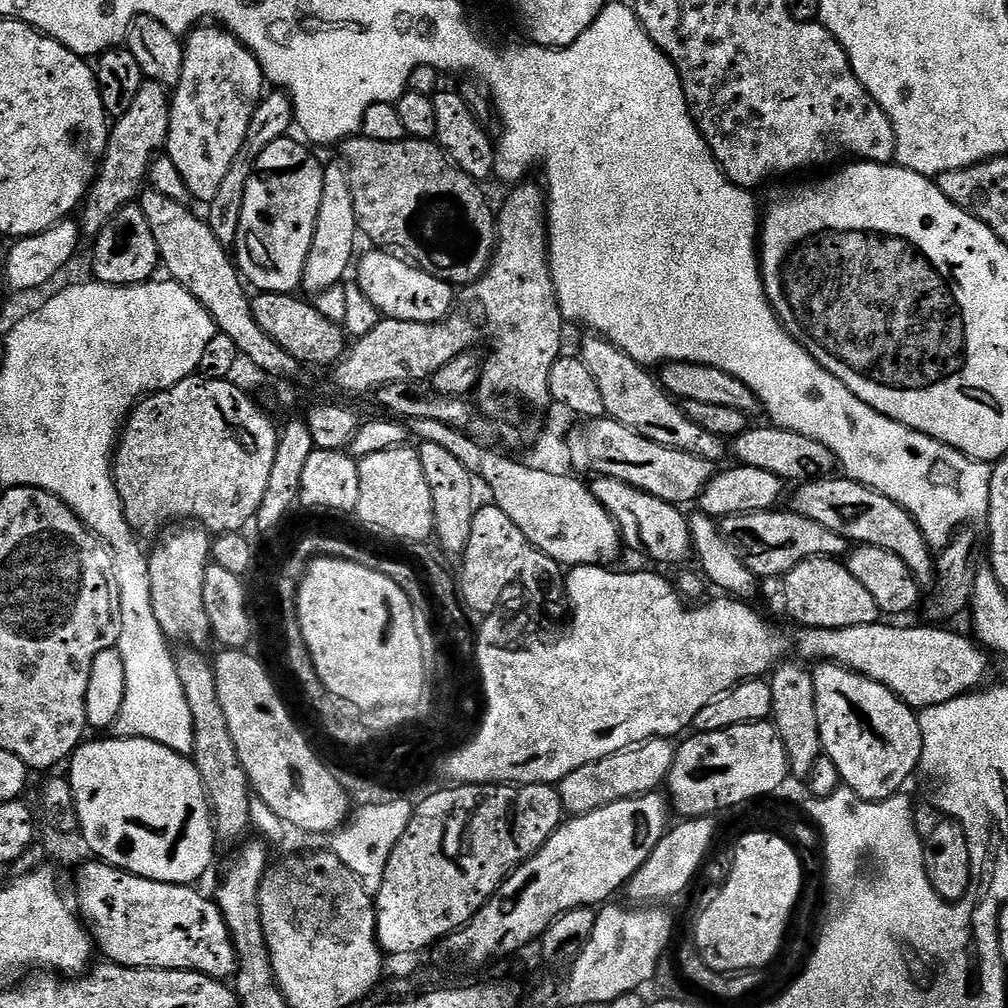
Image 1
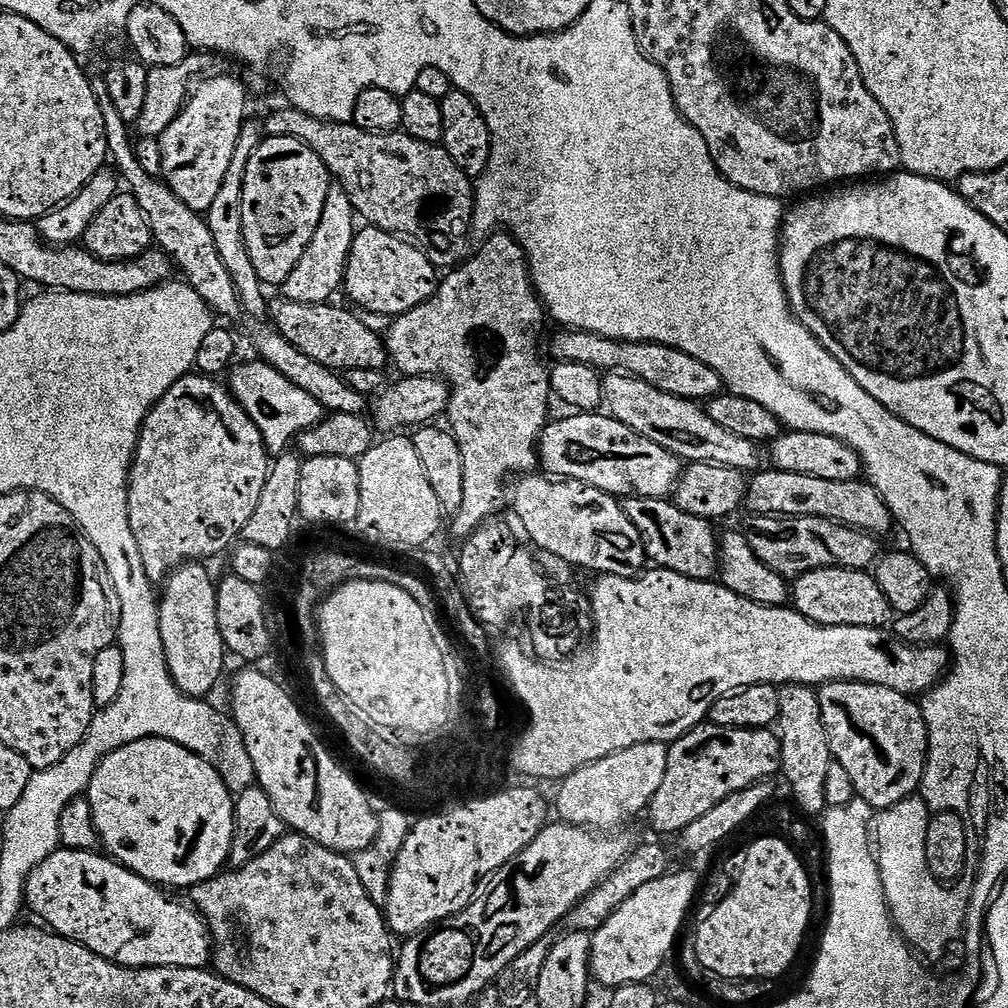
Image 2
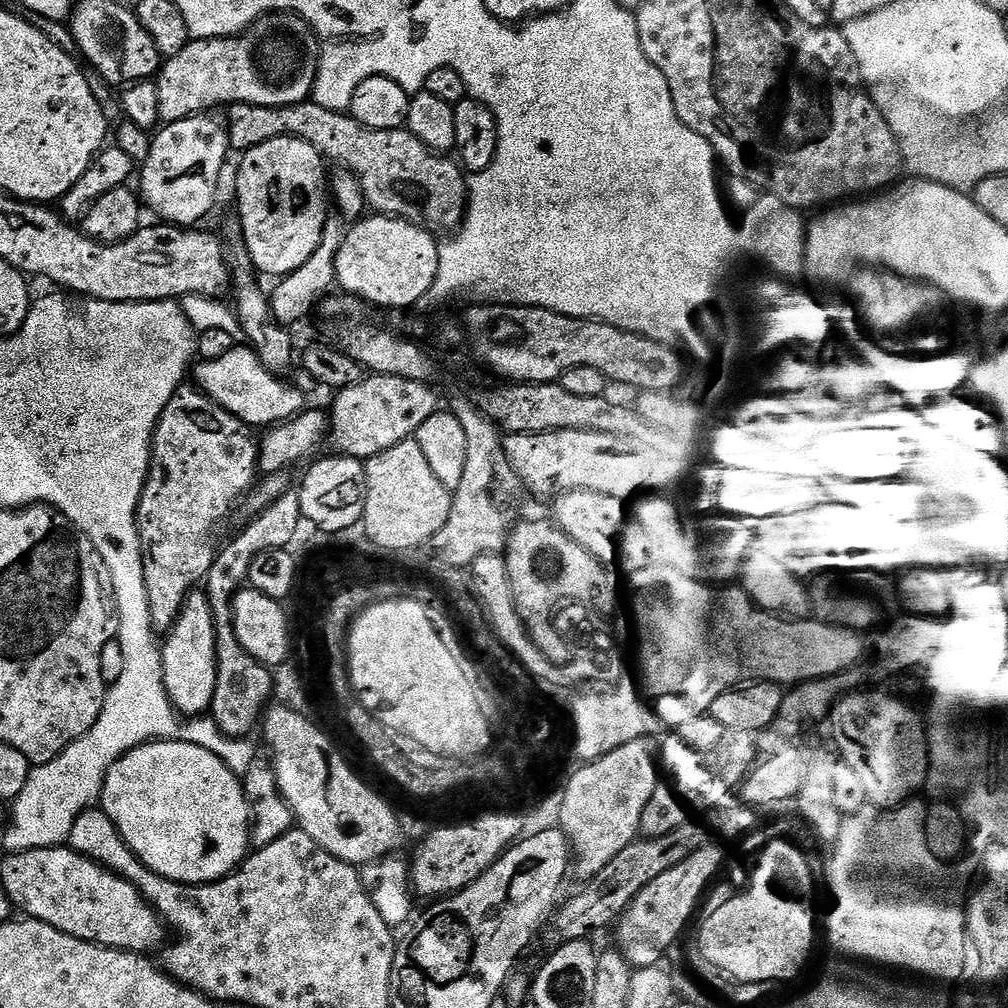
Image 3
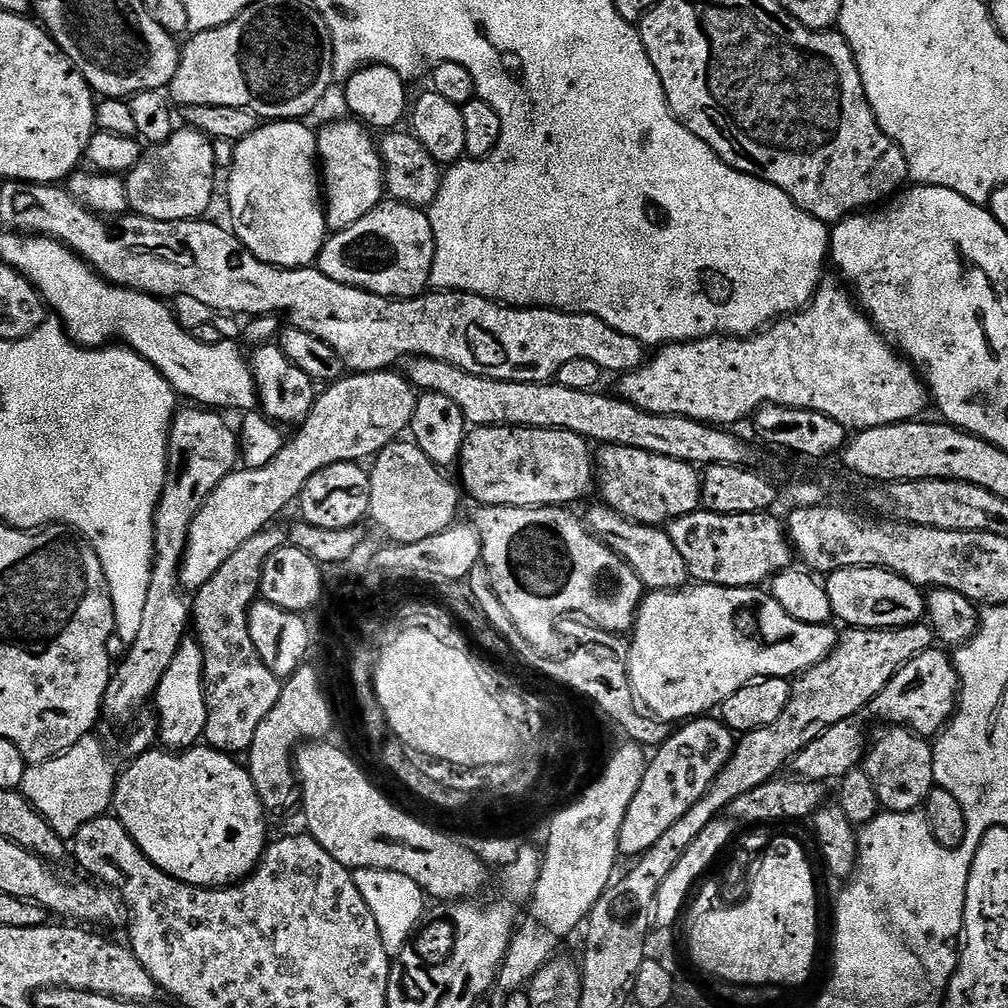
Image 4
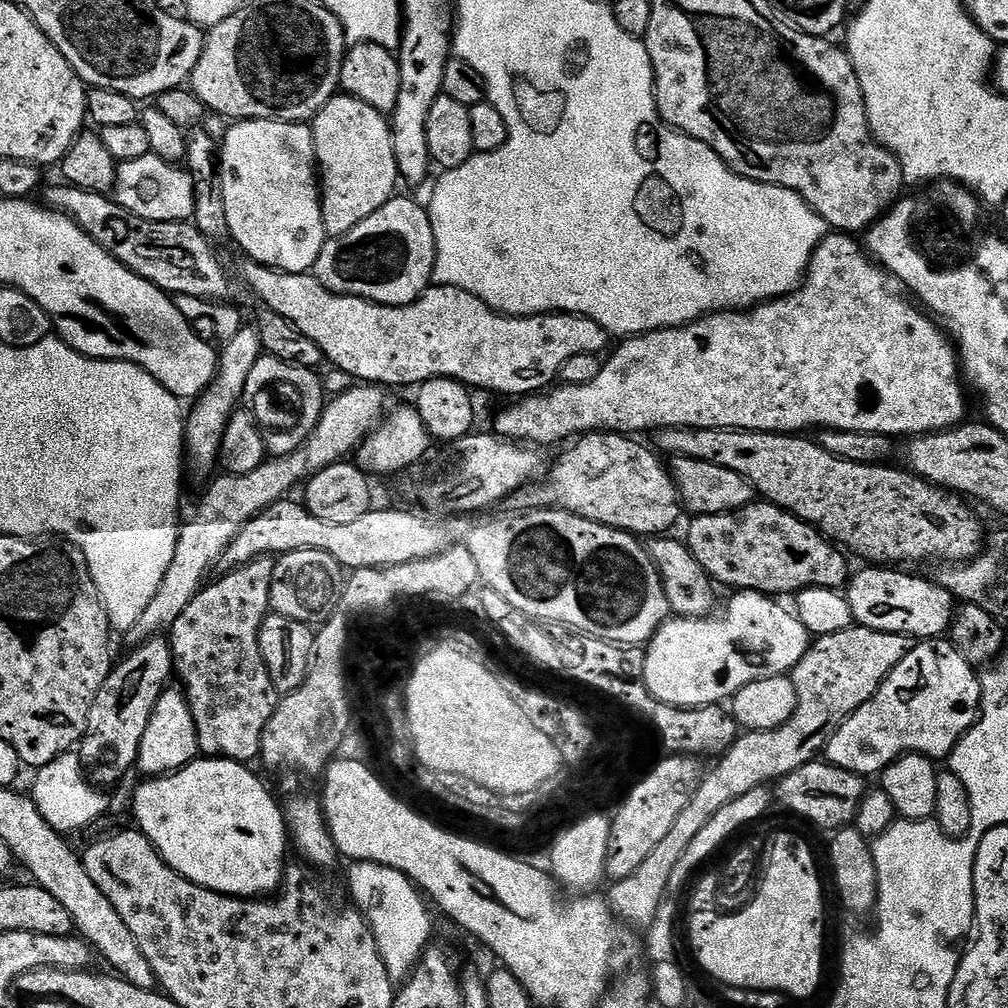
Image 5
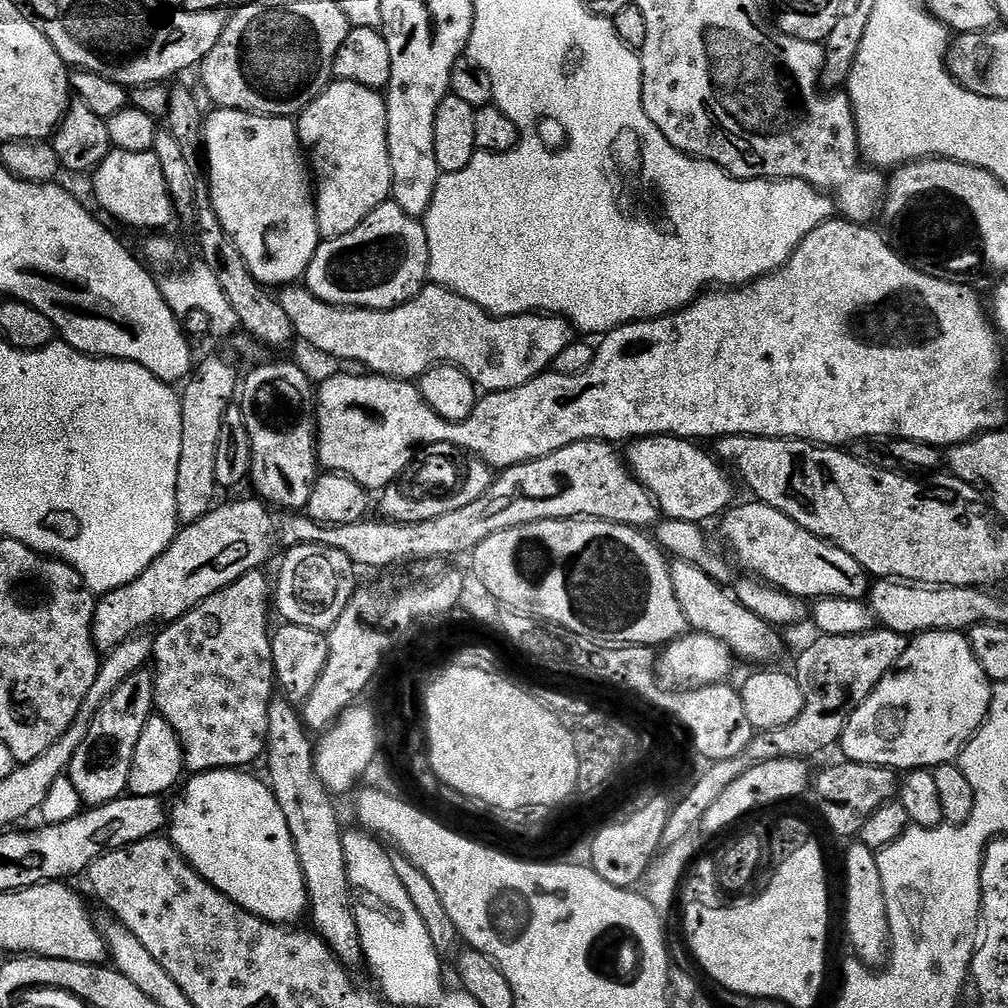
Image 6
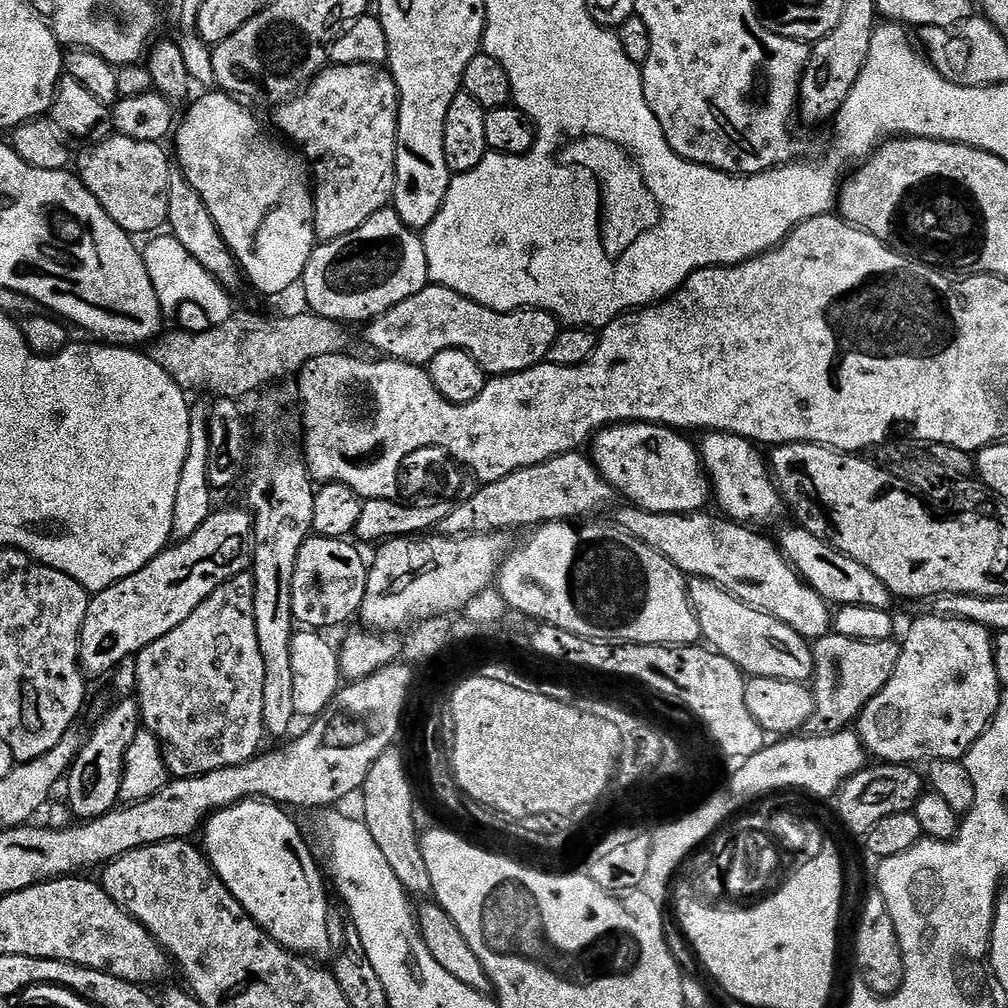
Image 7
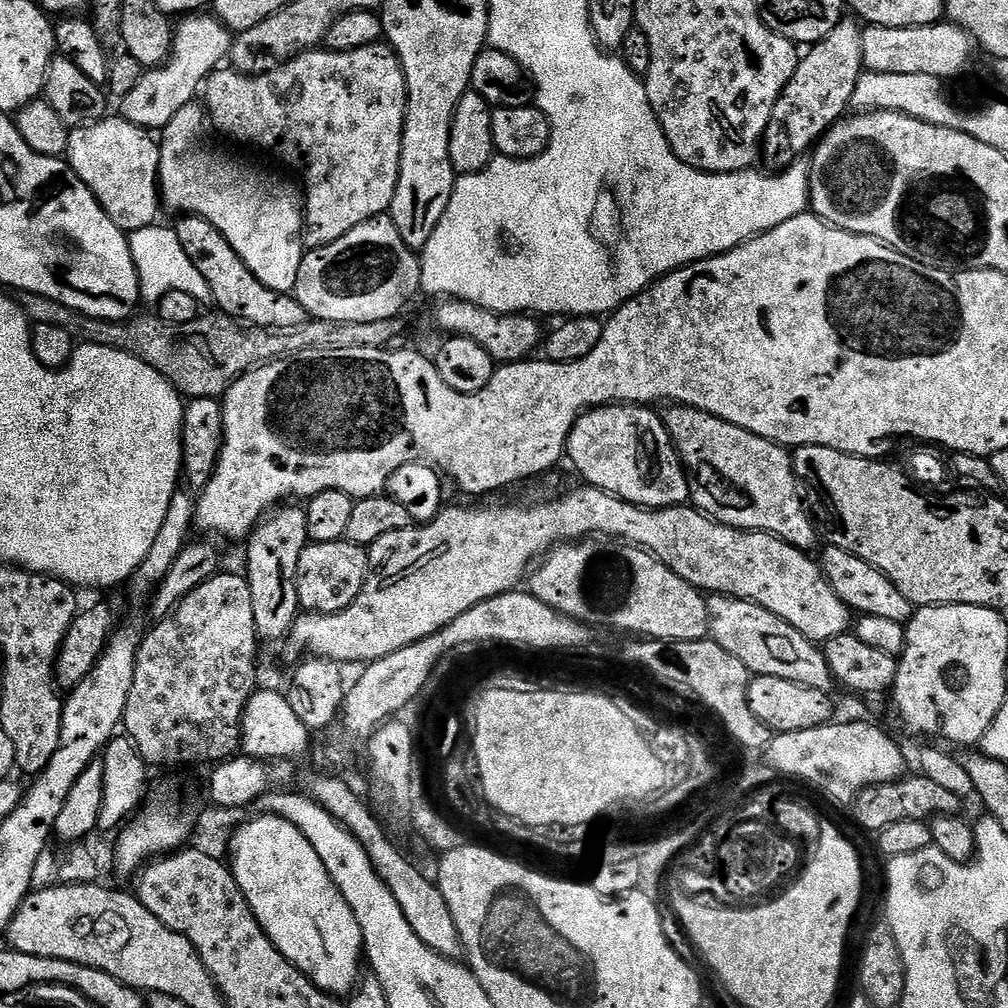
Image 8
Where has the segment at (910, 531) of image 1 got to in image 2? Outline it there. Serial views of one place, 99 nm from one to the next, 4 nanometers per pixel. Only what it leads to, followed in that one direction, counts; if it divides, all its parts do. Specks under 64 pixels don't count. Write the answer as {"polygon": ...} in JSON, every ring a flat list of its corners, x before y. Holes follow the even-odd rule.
{"polygon":[[760,470,755,473,748,489,747,507,756,514,774,516,817,516,832,524,867,532,869,536,883,538,894,528,892,511,886,506,875,488,863,479,827,480,806,474,790,474,775,470]]}

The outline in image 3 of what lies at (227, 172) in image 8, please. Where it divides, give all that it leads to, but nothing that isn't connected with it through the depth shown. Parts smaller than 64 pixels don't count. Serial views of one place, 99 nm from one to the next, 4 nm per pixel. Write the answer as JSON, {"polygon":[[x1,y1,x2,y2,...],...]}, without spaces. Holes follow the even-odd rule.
{"polygon":[[293,136,270,138,262,142,262,146,254,146,249,152,243,153,239,160,236,204,240,207,238,219,244,231,244,241,250,250,250,258,257,273,265,277,283,278,298,270,298,266,302,266,310,254,314,254,318,242,322,242,322,230,330,219,330,180,326,172,324,176,326,161,314,146,310,146,310,142]]}

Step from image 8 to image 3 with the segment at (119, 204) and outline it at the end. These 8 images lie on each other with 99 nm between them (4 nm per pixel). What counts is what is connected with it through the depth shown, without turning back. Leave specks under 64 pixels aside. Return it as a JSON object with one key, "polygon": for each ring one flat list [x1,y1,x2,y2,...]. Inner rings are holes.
{"polygon":[[197,114,188,116,173,124,164,124,152,136,150,154,143,160,138,168,140,188,138,195,143,207,161,216,161,221,172,226,196,226,200,219,216,204,216,187,220,184,220,175,224,172,224,159,230,156,227,131,212,114]]}

